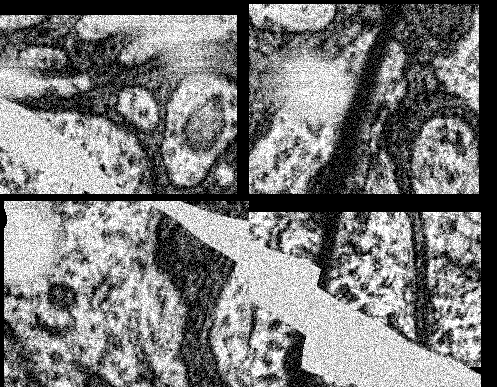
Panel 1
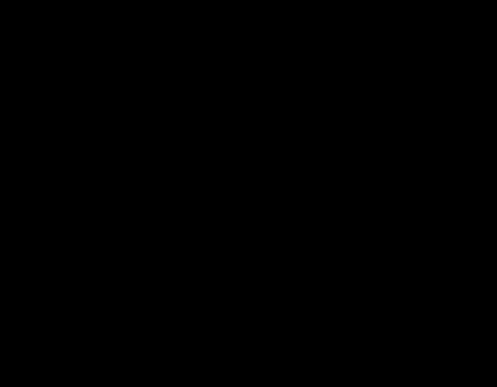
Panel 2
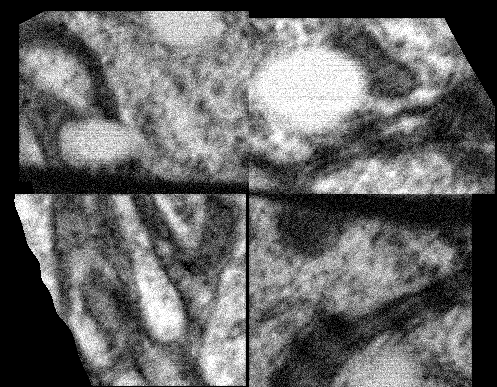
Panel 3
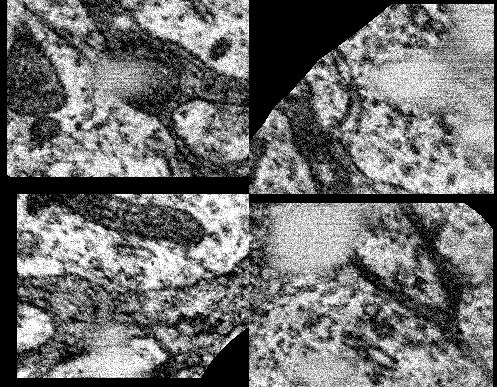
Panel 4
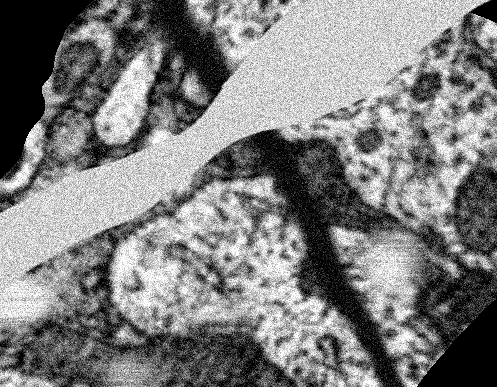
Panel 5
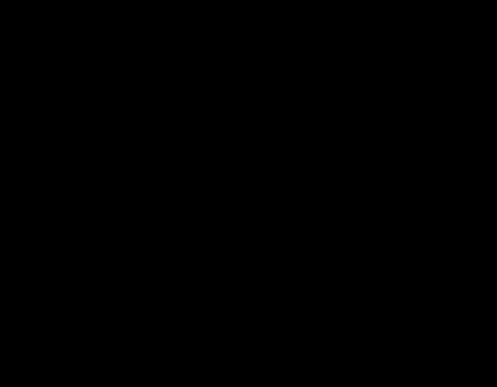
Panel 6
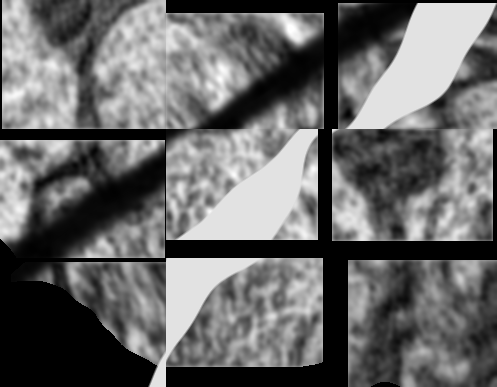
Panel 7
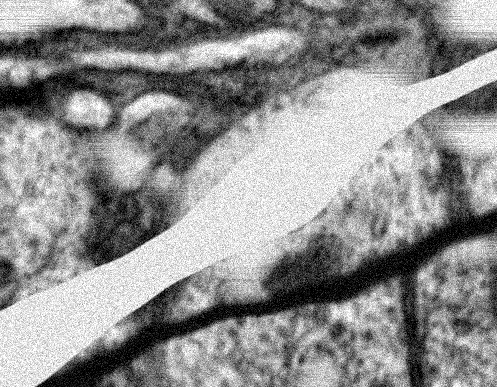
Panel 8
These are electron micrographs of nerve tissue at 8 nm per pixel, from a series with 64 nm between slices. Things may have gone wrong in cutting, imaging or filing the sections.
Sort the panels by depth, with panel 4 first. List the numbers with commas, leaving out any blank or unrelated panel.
4, 7, 8, 1, 3, 5

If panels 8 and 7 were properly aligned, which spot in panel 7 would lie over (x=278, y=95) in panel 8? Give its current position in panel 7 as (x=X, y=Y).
(x=232, y=68)

